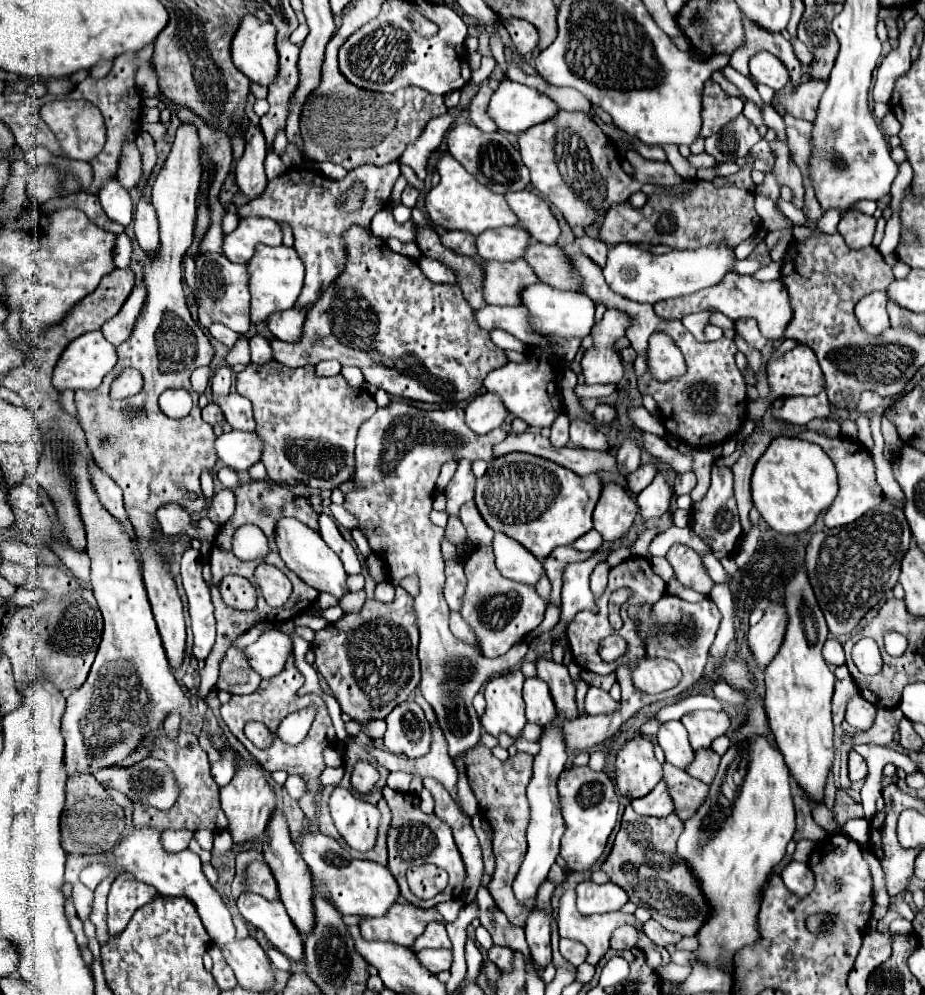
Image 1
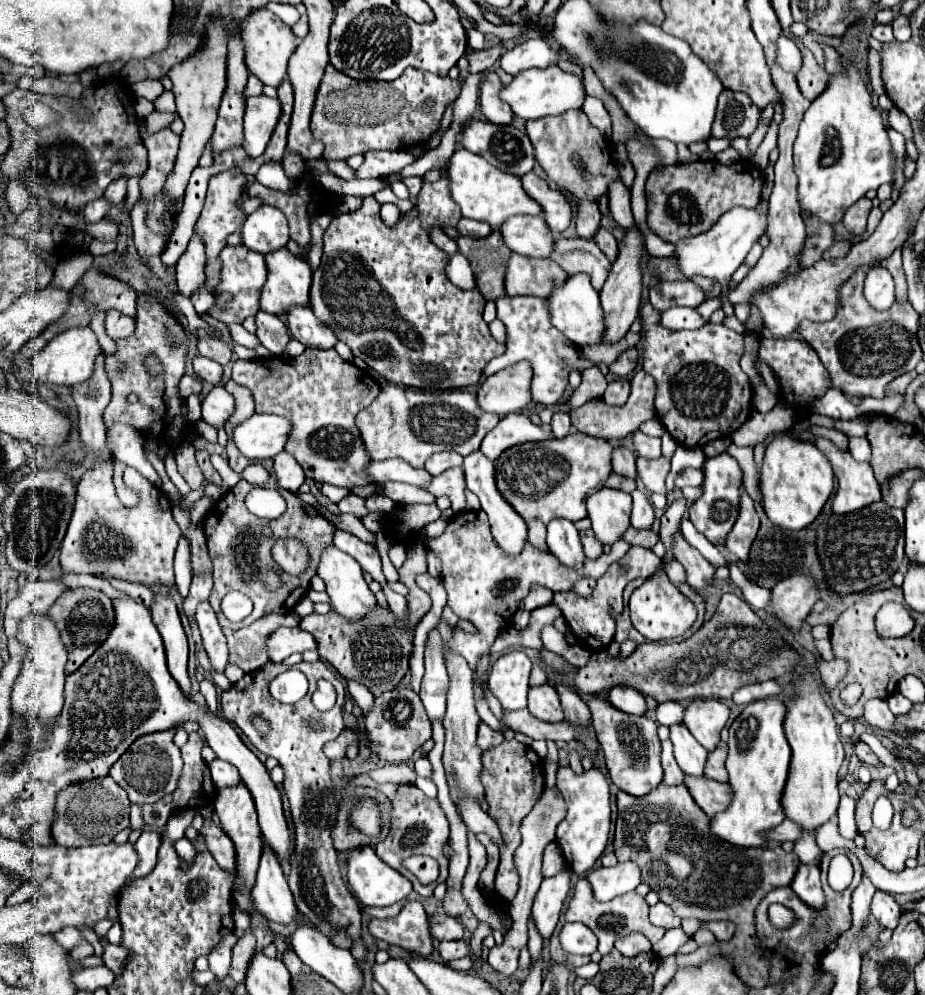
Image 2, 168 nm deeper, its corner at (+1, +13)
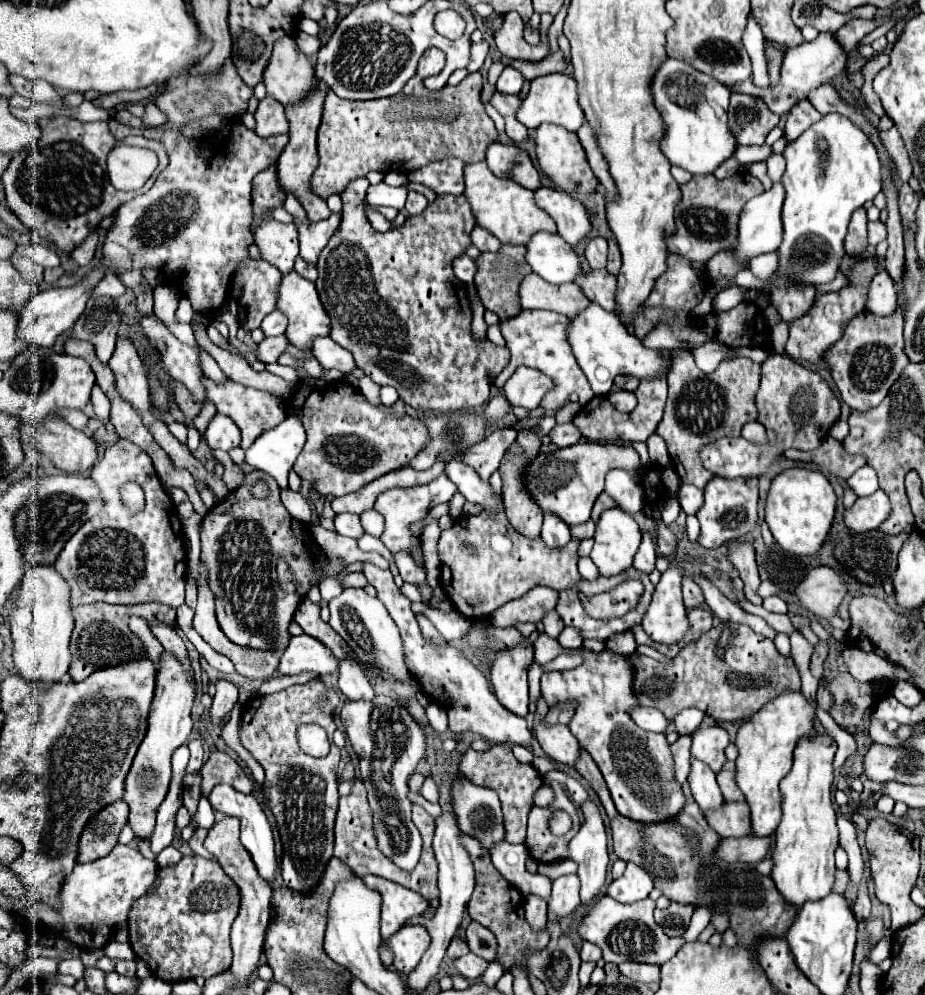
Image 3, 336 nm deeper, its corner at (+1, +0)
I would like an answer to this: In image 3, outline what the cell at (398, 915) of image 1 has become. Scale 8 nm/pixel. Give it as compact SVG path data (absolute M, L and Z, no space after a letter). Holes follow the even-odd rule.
M404 925L386 941L386 947L394 953L396 971L404 975L418 967L428 945L430 935L422 925Z

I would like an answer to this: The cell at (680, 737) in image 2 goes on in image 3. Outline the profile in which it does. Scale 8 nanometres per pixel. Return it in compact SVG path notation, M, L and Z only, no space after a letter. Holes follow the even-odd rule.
M692 757L690 763L692 763L692 769L688 775L688 785L692 789L696 803L700 805L702 811L718 809L724 803L724 797L718 789L716 773L710 771L710 767L706 767L706 763L698 761L696 757Z

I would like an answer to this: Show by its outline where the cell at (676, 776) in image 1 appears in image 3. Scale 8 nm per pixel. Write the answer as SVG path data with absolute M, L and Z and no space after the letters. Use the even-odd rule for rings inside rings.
M724 803L718 811L704 811L710 827L722 837L744 837L750 833L750 811L742 803Z

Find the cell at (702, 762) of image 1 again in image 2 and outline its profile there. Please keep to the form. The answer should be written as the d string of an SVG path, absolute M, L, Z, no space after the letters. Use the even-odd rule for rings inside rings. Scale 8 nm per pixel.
M726 742L718 744L718 750L708 754L708 762L706 762L706 778L712 778L716 782L728 782L728 772L726 772L726 756L728 756L728 746Z

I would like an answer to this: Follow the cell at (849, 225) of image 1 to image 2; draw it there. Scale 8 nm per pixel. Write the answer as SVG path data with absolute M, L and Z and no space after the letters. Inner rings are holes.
M860 198L854 206L850 206L844 214L844 226L850 234L860 236L866 230L866 220L868 220L868 212L872 208L872 202L868 198Z

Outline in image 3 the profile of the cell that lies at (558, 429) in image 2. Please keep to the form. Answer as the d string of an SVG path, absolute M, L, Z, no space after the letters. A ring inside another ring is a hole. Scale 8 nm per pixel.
M572 423L556 425L556 427L548 433L548 437L550 437L550 441L552 441L558 449L562 449L562 447L570 447L570 445L574 445L574 443L578 443L578 441L582 439L580 431L578 431Z

